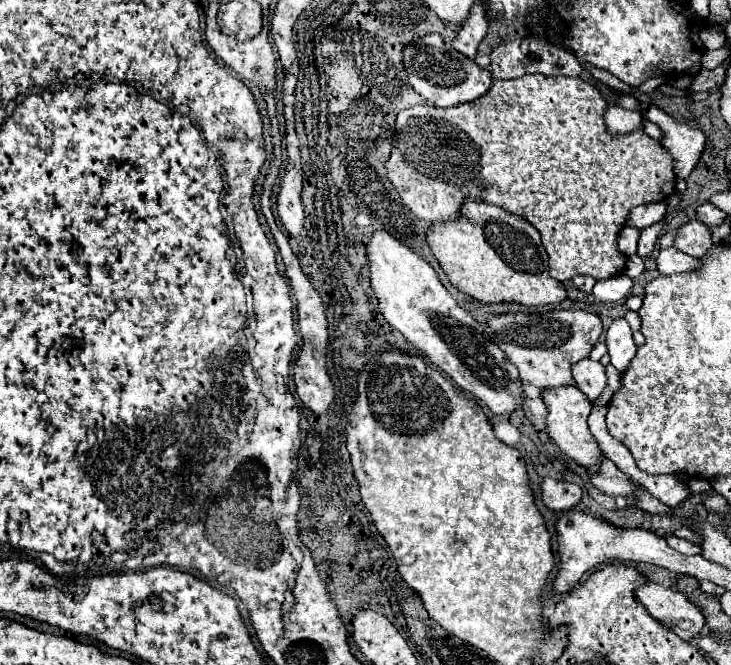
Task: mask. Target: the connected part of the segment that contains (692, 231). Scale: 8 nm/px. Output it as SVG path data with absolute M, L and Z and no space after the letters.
M690 220L690 222L686 222L684 226L678 228L674 246L678 250L690 254L690 256L702 258L714 246L712 230L710 230L710 226L706 226L700 220Z

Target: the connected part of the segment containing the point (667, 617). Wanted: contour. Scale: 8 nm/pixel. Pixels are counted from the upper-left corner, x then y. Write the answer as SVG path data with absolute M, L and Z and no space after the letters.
M646 582L646 588L636 590L636 598L648 608L648 612L668 624L682 640L690 642L704 630L704 616L694 604L686 598L686 594L670 588L662 588L660 584Z

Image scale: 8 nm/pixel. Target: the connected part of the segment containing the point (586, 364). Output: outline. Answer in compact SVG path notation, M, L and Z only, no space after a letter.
M584 358L584 360L576 362L572 366L572 376L576 380L576 386L590 400L596 400L602 394L602 390L606 388L606 384L608 384L608 376L606 376L604 364L596 362L596 360L590 360L590 358Z

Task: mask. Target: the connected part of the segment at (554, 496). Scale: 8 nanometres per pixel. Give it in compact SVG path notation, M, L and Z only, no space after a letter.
M544 478L542 482L542 500L554 512L572 510L582 498L582 488L570 482L558 482L552 478Z

